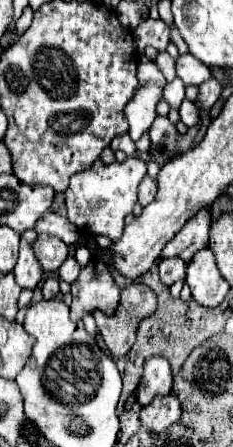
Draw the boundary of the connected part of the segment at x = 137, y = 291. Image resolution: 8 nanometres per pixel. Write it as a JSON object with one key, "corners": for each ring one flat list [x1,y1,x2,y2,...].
{"corners":[[131,283,121,291,119,309,113,315,103,315,99,311,93,313,97,329,105,339,107,349,121,357,135,343,135,331,143,317,151,315,157,307,155,293,143,283]]}

